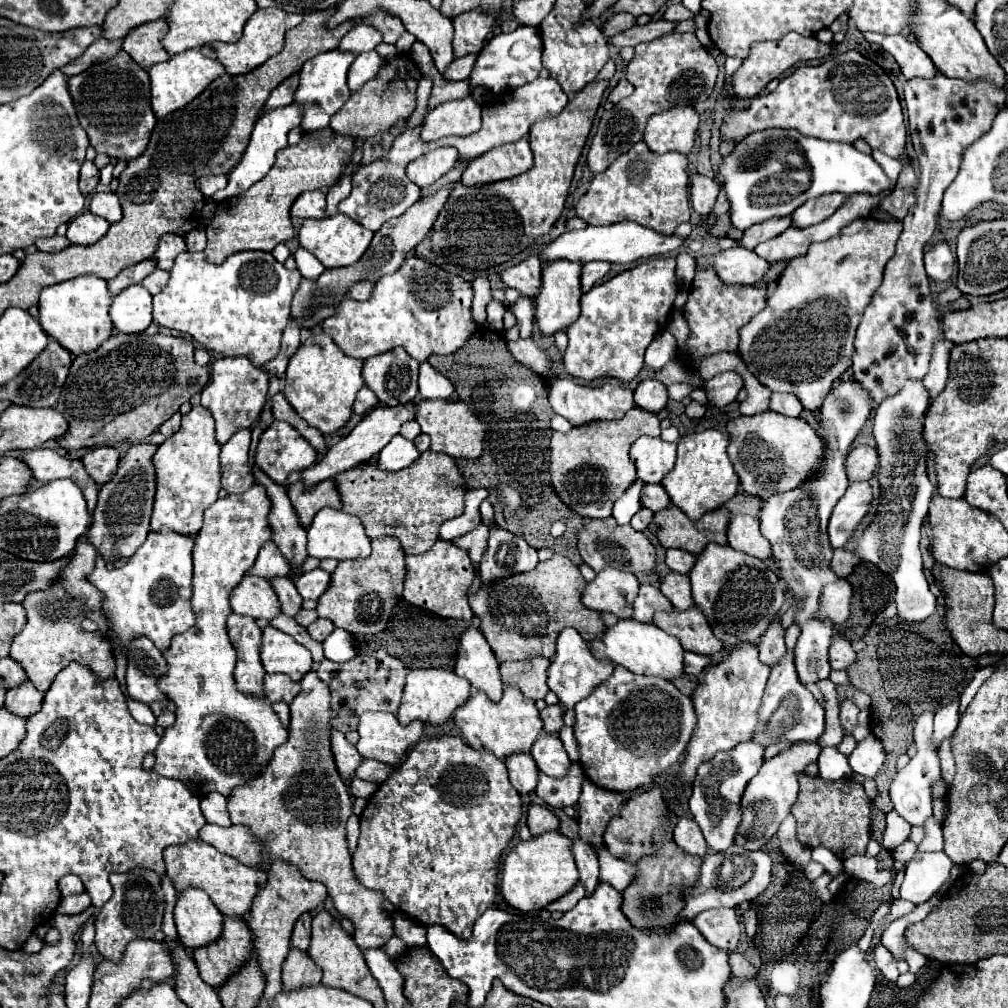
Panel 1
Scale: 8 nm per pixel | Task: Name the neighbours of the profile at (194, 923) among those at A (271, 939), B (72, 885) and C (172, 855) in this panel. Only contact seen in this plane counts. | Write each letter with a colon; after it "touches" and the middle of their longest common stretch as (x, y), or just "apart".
A: apart
B: apart
C: touches (207, 894)

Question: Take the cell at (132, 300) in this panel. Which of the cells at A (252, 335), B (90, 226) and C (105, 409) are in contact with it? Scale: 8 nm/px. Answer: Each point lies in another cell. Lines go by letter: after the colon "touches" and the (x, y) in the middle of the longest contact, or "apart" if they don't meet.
A: touches (152, 308)
B: apart
C: touches (128, 333)

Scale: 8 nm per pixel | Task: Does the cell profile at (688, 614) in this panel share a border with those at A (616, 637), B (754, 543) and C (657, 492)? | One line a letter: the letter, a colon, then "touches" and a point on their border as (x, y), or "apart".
A: touches (669, 634)
B: apart
C: apart

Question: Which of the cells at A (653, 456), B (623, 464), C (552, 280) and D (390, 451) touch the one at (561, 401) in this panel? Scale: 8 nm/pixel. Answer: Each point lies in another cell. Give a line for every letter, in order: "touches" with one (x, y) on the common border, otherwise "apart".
A: apart
B: touches (605, 420)
C: apart
D: apart

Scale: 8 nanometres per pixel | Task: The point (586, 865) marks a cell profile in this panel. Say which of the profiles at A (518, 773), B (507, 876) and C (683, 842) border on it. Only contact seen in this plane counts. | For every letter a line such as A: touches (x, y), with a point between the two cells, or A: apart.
A: apart
B: touches (574, 860)
C: apart

